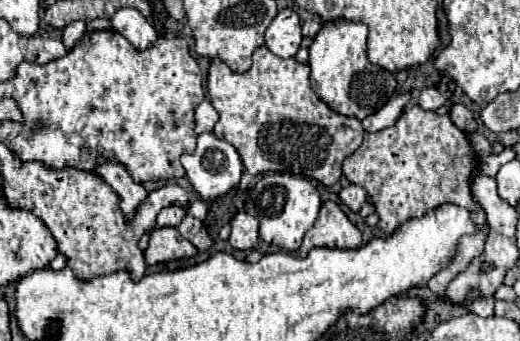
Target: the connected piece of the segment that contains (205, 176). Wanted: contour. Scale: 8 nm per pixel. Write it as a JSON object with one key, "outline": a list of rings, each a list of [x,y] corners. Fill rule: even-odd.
{"outline":[[[205,132],[197,136],[197,148],[195,152],[183,152],[181,154],[181,164],[185,168],[185,176],[191,182],[193,190],[205,200],[213,200],[221,194],[227,194],[231,188],[235,188],[241,180],[243,174],[243,164],[239,160],[239,154],[235,152],[235,148],[231,144],[227,144],[225,140],[219,140],[215,134]]]}

